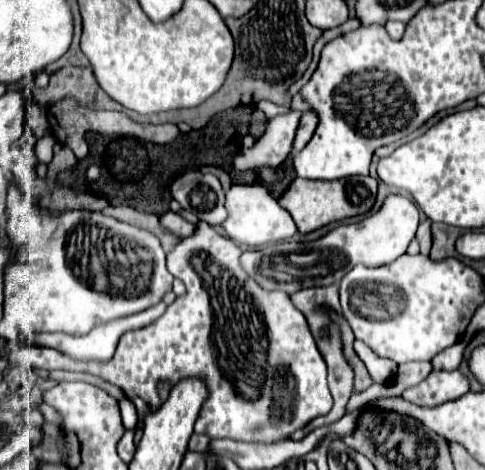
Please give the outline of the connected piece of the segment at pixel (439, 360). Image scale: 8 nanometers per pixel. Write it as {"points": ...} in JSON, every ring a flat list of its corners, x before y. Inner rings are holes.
{"points":[[458,341,454,347,448,347,442,353,438,353,438,357,432,359,432,369,456,369,462,361,464,347,466,341]]}

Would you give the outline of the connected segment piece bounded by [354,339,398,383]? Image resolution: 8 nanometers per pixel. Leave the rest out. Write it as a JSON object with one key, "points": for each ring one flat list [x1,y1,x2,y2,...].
{"points":[[354,339,354,351,356,351,356,355,364,361,368,373,372,375,372,379,374,379,376,383,384,383,384,381,388,381,392,375,396,375,398,365,396,365,394,361,386,359,386,357,378,357,378,355,376,355,370,347,366,347,362,341]]}

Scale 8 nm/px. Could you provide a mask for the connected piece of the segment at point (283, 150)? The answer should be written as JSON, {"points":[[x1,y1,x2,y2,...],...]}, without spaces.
{"points":[[290,109,290,113,276,115,268,119,266,131,260,139,254,141,250,149,242,149,234,155,232,167,236,171,260,169,260,167,278,167,290,153,290,143,294,141,294,129,300,121,300,111]]}

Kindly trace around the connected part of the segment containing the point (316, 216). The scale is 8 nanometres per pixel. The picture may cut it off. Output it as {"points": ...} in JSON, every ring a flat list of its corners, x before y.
{"points":[[354,175,354,177,342,177,334,181,312,181,312,179,302,179,296,177,288,189,280,195,280,205,290,211,296,227,300,233,310,233,314,229,320,229,322,225,328,225,330,221,340,221,346,217,362,215,372,209,374,199,376,199,376,179,370,175]]}

